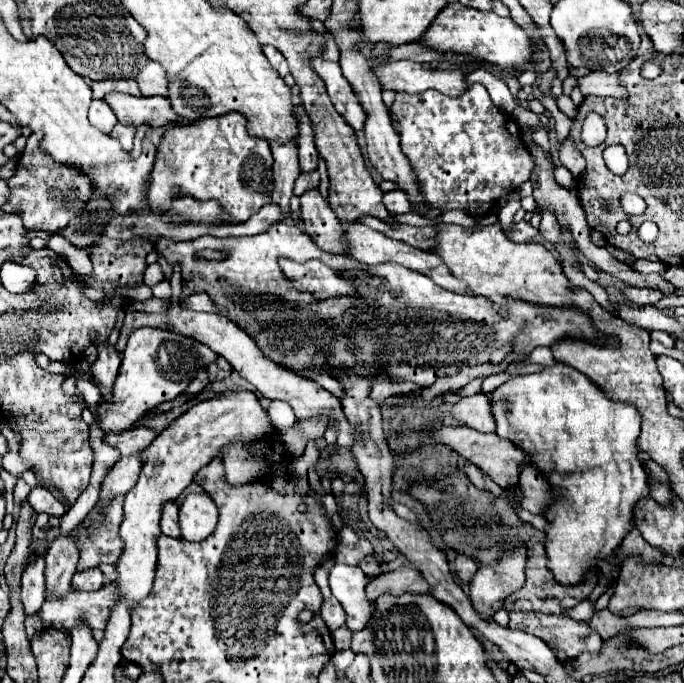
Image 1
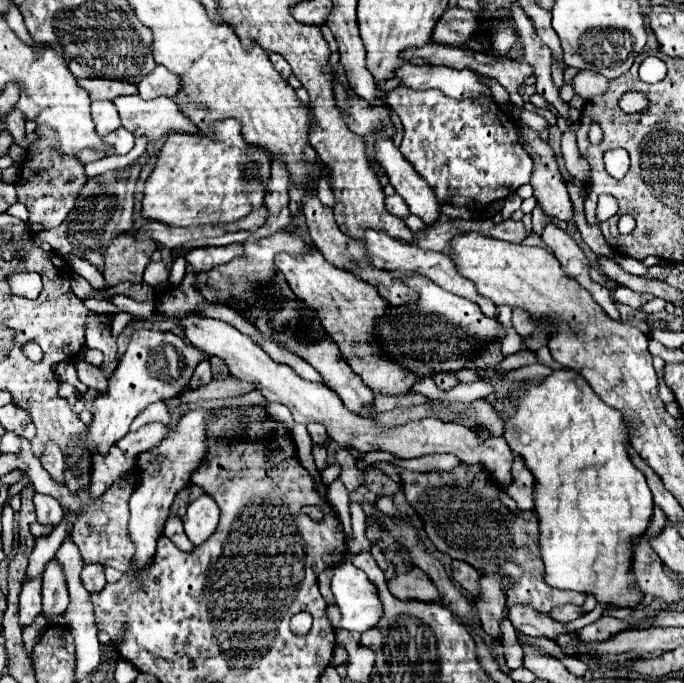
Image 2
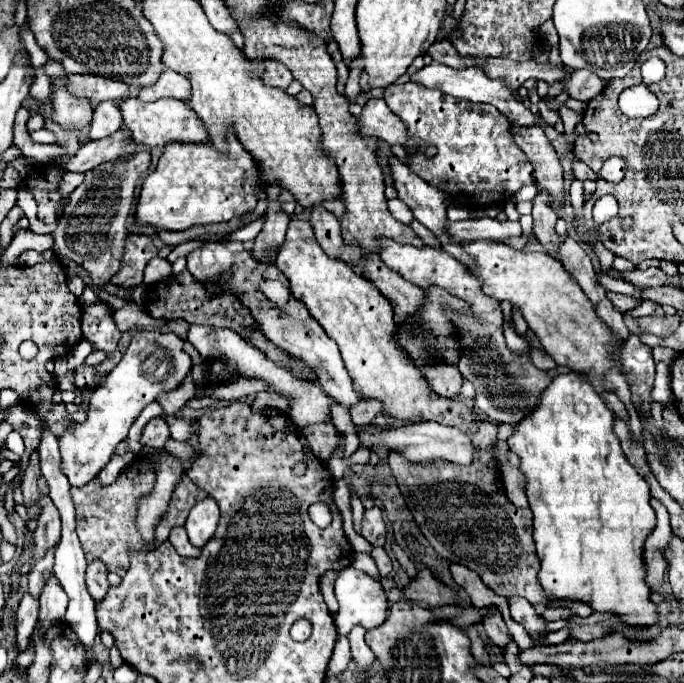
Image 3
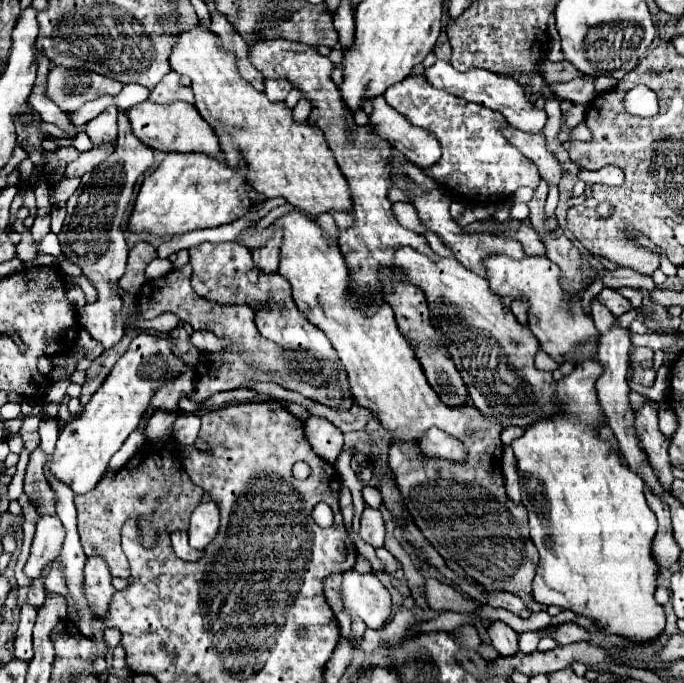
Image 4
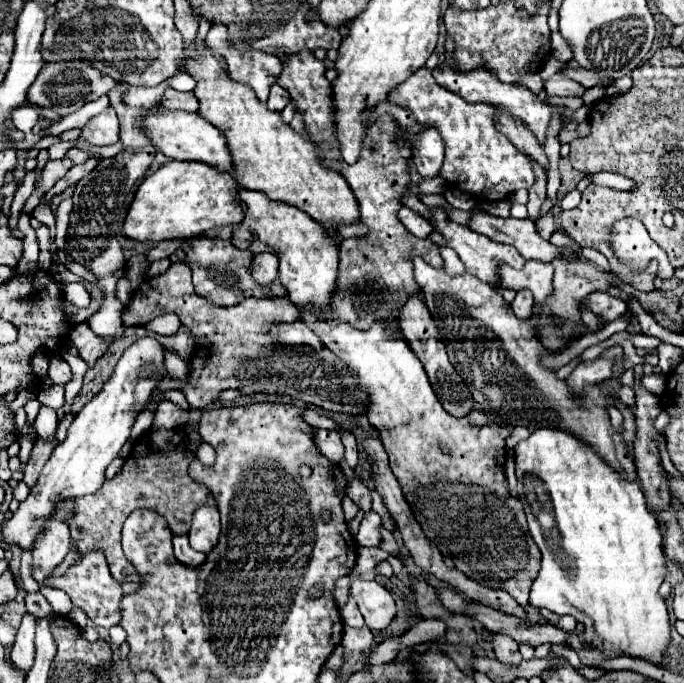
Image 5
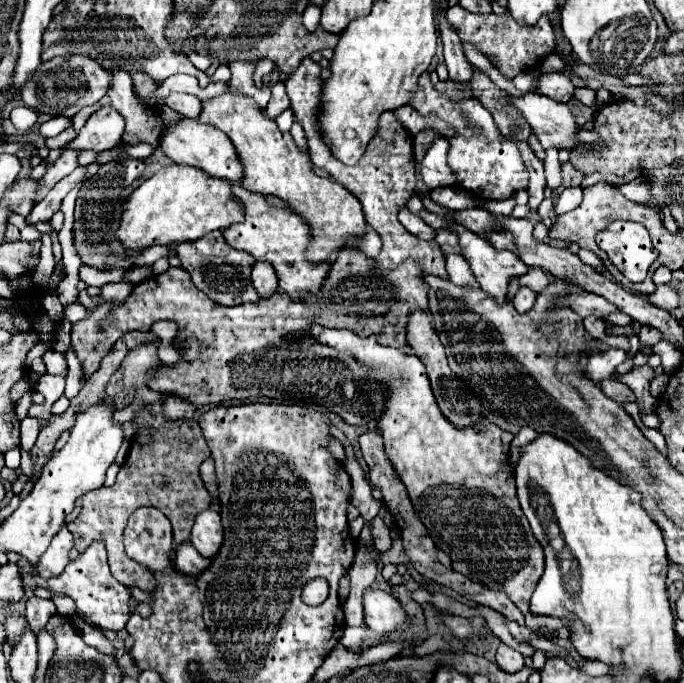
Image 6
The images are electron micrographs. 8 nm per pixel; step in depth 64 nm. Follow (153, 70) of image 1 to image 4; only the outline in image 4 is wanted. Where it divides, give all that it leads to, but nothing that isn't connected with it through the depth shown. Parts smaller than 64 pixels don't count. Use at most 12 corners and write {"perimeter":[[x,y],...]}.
{"perimeter":[[168,72],[148,96],[152,102],[194,104],[190,86],[180,84],[180,74]]}

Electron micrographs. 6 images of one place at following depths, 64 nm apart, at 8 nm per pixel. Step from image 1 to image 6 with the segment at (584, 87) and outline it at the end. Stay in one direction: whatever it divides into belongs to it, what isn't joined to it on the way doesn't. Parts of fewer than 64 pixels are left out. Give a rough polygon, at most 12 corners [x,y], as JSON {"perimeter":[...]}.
{"perimeter":[[540,74],[538,94],[568,102],[576,86],[568,74]]}

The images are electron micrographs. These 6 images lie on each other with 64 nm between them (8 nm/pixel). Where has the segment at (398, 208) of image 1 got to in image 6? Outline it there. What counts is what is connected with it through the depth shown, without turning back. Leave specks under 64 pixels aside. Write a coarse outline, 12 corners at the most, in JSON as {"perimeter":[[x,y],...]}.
{"perimeter":[[408,208],[400,210],[398,220],[410,234],[432,240],[432,230]]}

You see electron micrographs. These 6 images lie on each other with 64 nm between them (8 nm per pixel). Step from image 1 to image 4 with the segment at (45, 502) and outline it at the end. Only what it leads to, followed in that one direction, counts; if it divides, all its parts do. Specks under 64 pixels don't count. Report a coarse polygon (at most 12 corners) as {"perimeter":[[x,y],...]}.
{"perimeter":[[42,516],[36,524],[24,574],[40,576],[64,542],[58,516]]}

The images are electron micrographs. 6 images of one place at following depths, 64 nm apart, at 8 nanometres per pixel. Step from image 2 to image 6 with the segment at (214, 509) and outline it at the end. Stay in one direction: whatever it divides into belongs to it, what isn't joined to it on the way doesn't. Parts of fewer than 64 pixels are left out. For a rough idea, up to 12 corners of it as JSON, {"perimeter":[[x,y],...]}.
{"perimeter":[[220,514],[196,516],[190,542],[202,556],[216,556],[222,544]]}

